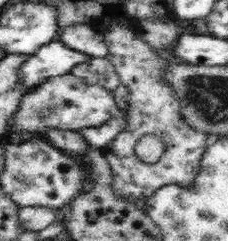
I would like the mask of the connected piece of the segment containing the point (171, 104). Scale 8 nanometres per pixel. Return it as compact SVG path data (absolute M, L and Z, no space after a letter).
M111 25L105 29L104 38L107 42L106 58L115 66L120 79L120 85L127 88L127 108L125 109L123 129L119 137L141 137L141 135L159 135L165 141L165 153L159 161L143 163L133 148L137 139L113 139L106 146L100 148L101 154L112 169L111 188L119 198L127 201L146 201L157 189L168 185L191 186L196 174L201 169L200 161L205 153L205 139L207 134L195 130L182 119L182 109L175 100L173 88L165 81L165 67L168 59L147 42L134 35L132 29Z

